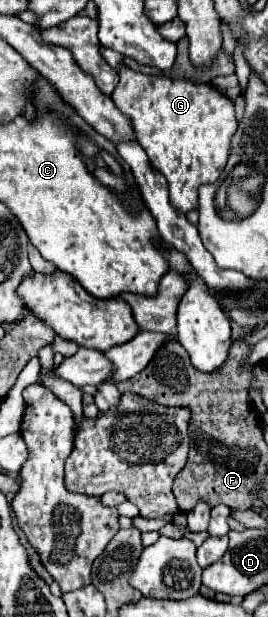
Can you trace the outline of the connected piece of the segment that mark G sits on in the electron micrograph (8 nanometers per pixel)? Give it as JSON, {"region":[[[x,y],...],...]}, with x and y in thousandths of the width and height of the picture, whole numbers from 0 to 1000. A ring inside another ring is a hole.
{"region":[[[485,109],[440,115],[448,135],[418,164],[493,193],[507,225],[545,245],[575,274],[612,280],[634,300],[634,329],[701,345],[739,335],[739,303],[799,297],[851,258],[858,222],[888,206],[873,164],[791,135],[724,135],[701,128],[567,125]]]}

